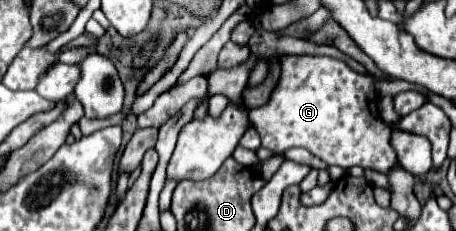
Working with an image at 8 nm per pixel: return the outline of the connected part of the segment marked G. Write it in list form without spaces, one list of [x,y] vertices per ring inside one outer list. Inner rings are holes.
[[[281,56],[281,78],[271,92],[267,104],[249,110],[249,120],[261,136],[261,146],[273,152],[285,152],[293,146],[309,150],[313,156],[321,158],[329,166],[339,166],[343,170],[351,166],[371,168],[381,174],[389,174],[399,166],[397,154],[391,146],[391,128],[381,120],[379,114],[379,94],[375,92],[373,78],[351,70],[343,60],[333,56]]]

